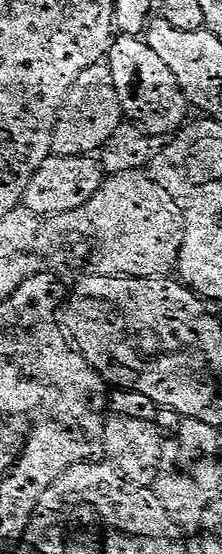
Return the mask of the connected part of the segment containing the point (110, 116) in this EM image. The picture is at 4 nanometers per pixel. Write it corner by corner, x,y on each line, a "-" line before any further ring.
110,62
95,63
77,81
73,81
73,89
69,89
67,104
59,114
55,125
56,155
90,156
98,149
106,148
107,142
113,137
114,130
125,119
125,102
122,94
115,93
115,71

